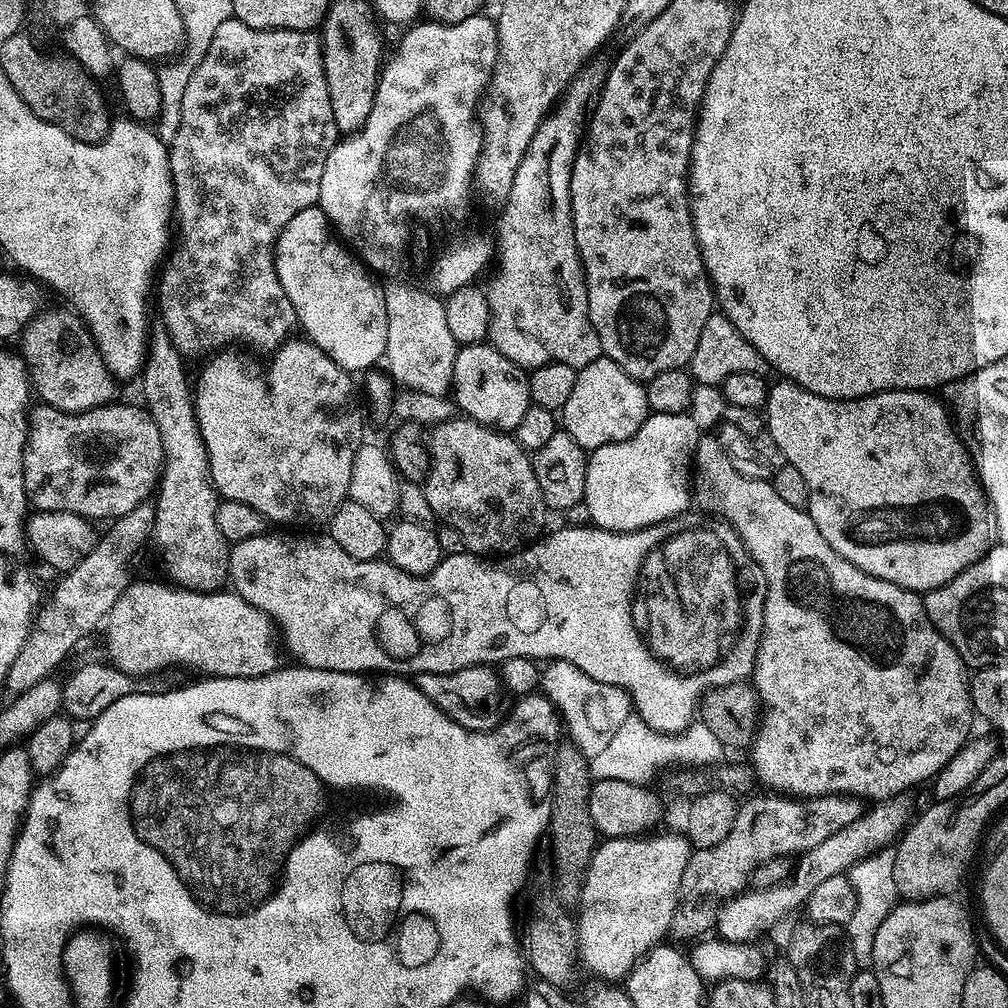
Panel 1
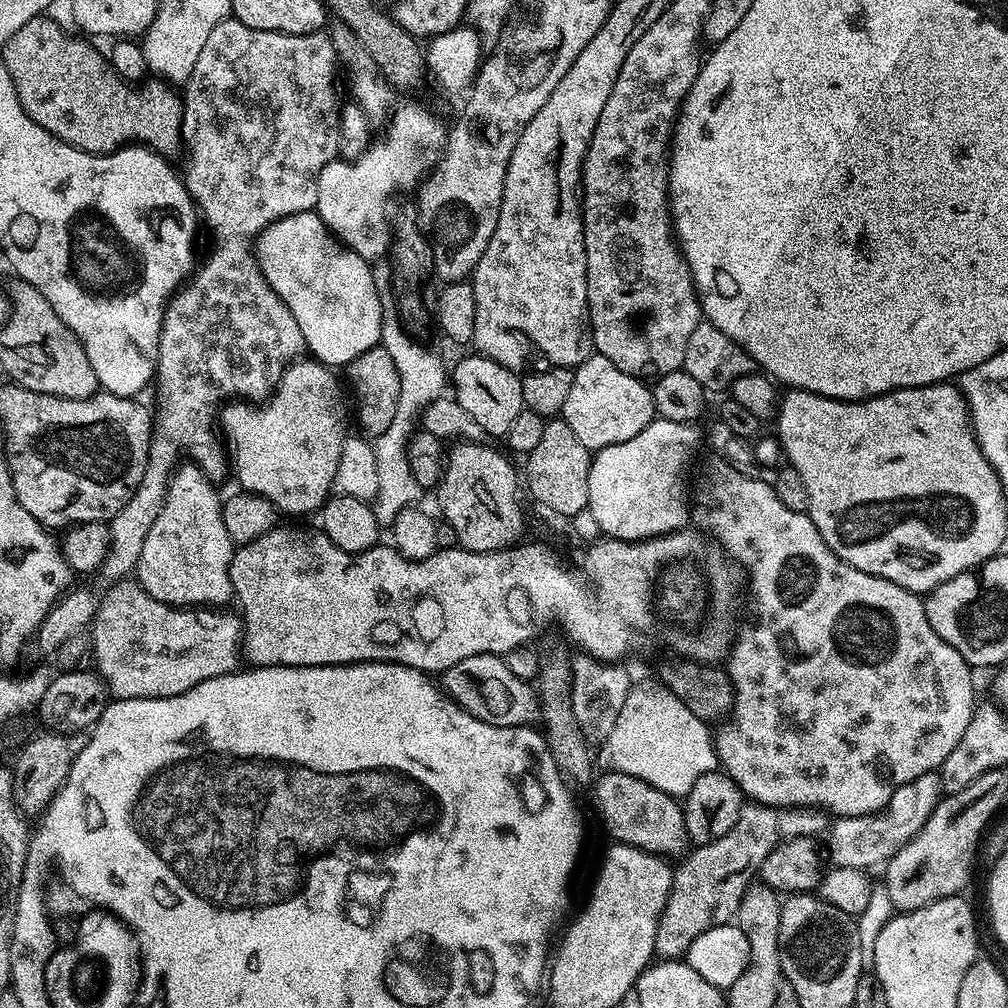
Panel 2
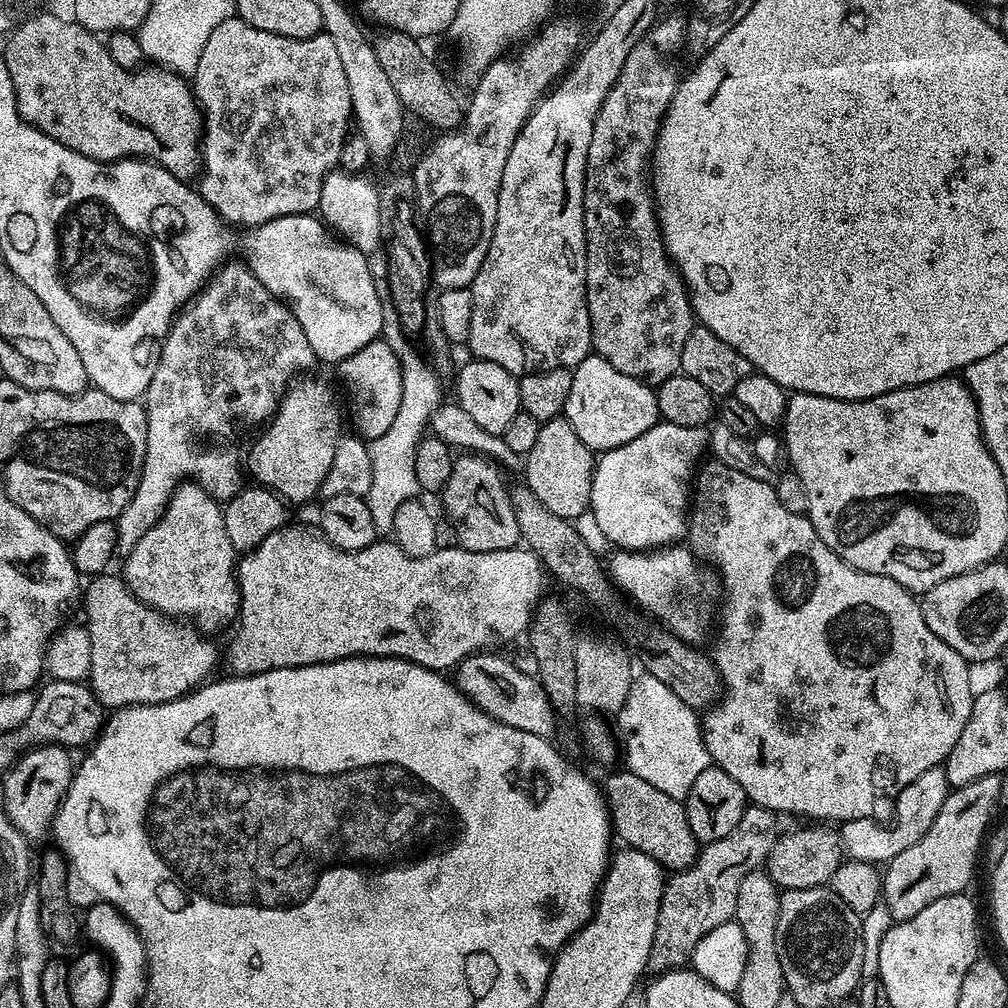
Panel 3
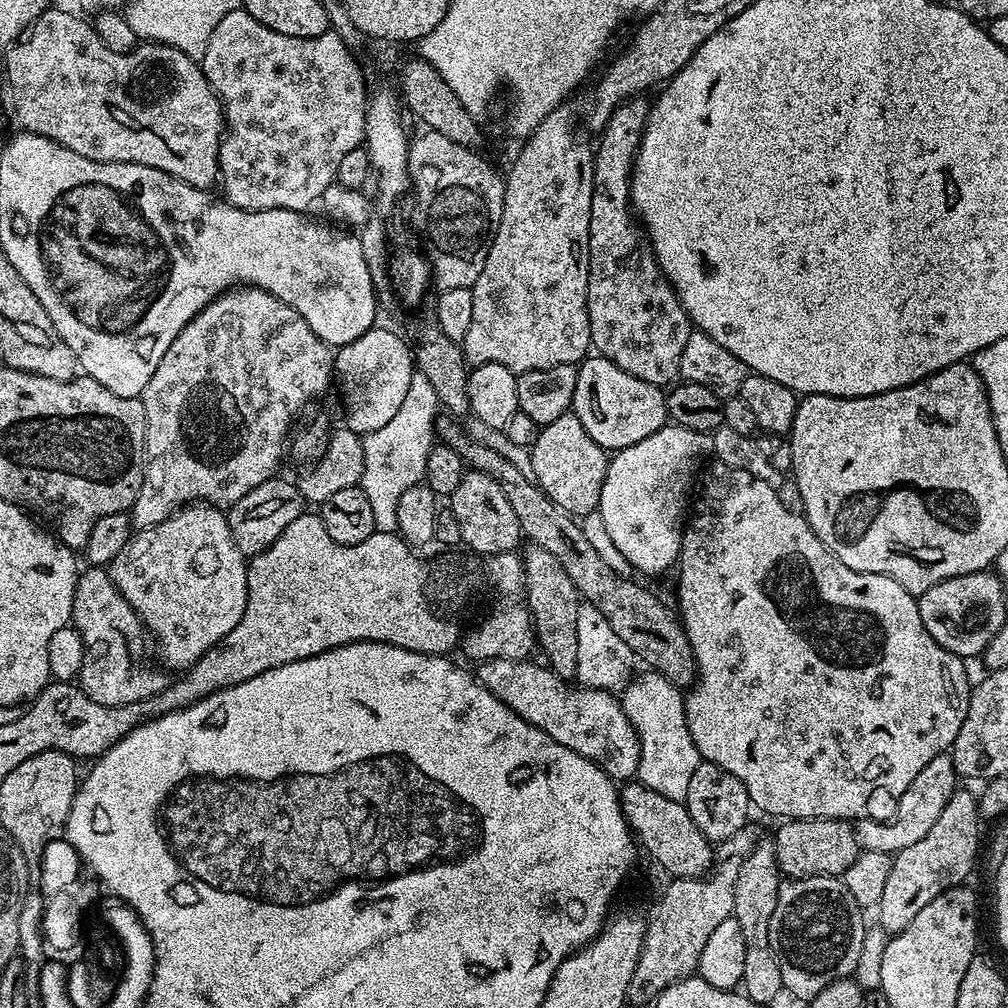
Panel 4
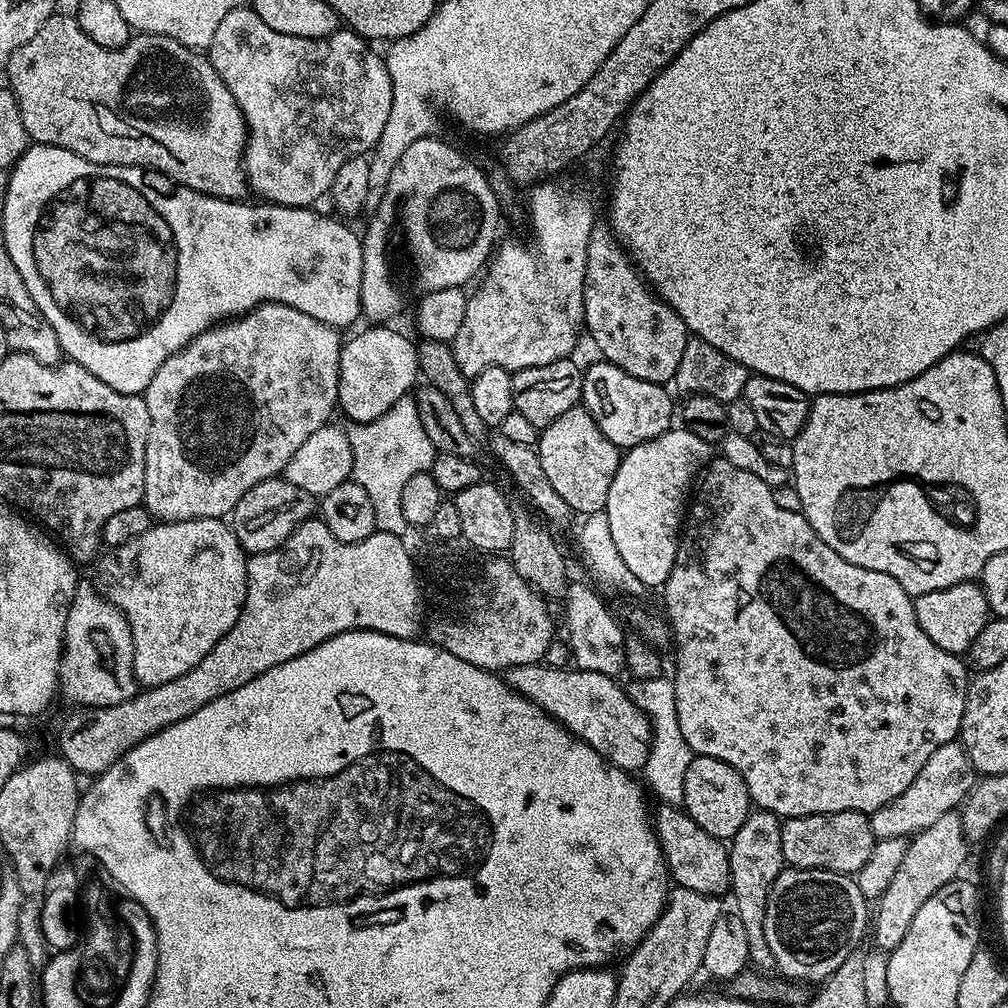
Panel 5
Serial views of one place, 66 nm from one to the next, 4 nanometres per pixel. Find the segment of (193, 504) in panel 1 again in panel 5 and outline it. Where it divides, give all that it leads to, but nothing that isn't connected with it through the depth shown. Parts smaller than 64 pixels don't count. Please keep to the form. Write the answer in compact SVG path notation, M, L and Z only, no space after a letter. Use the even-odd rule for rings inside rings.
M223 519L156 522L138 534L138 538L111 549L107 555L99 561L98 584L130 626L130 634L134 638L137 685L153 688L174 682L174 678L182 678L182 674L186 674L186 670L194 670L194 666L198 666L198 662L218 646L234 622L238 622L248 585L248 556Z

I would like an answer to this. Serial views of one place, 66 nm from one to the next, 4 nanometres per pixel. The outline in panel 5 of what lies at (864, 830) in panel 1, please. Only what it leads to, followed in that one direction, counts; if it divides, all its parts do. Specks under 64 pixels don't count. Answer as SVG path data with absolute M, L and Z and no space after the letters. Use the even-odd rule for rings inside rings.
M953 742L938 746L938 750L930 754L926 766L918 770L918 778L914 778L914 782L910 782L910 786L906 786L906 790L902 790L902 794L894 798L894 802L871 813L870 819L876 839L886 840L899 836L911 838L923 828L934 826L934 822L938 822L942 814L957 811L977 783L978 773L973 768L963 744Z

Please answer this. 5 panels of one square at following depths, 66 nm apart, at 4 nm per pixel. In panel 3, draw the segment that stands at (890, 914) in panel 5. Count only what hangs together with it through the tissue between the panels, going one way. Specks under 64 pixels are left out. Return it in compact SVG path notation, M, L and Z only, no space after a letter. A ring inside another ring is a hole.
M999 775L983 776L970 782L970 786L951 789L946 802L942 802L942 810L938 810L938 818L934 818L932 828L926 830L926 834L922 834L922 838L918 838L914 846L906 846L906 850L902 850L898 858L888 861L882 872L882 900L887 904L893 921L914 918L914 914L918 914L918 910L926 910L930 902L938 902L938 898L961 895L967 889L964 887L972 880L976 859L979 861L982 856L982 845L989 827L988 819L1000 800L1000 781Z

